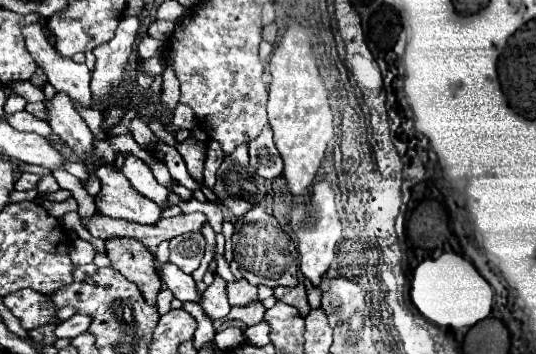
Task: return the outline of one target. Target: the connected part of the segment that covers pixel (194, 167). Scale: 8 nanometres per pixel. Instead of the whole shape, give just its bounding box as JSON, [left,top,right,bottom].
[175,136,219,202]

